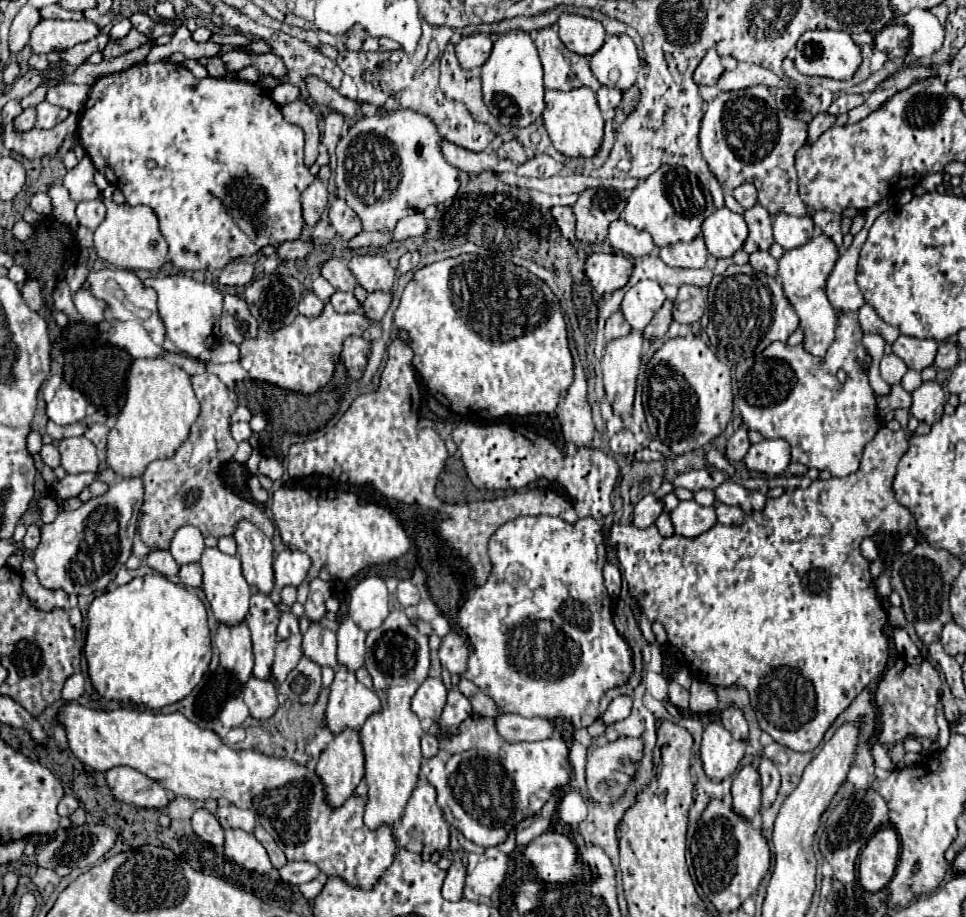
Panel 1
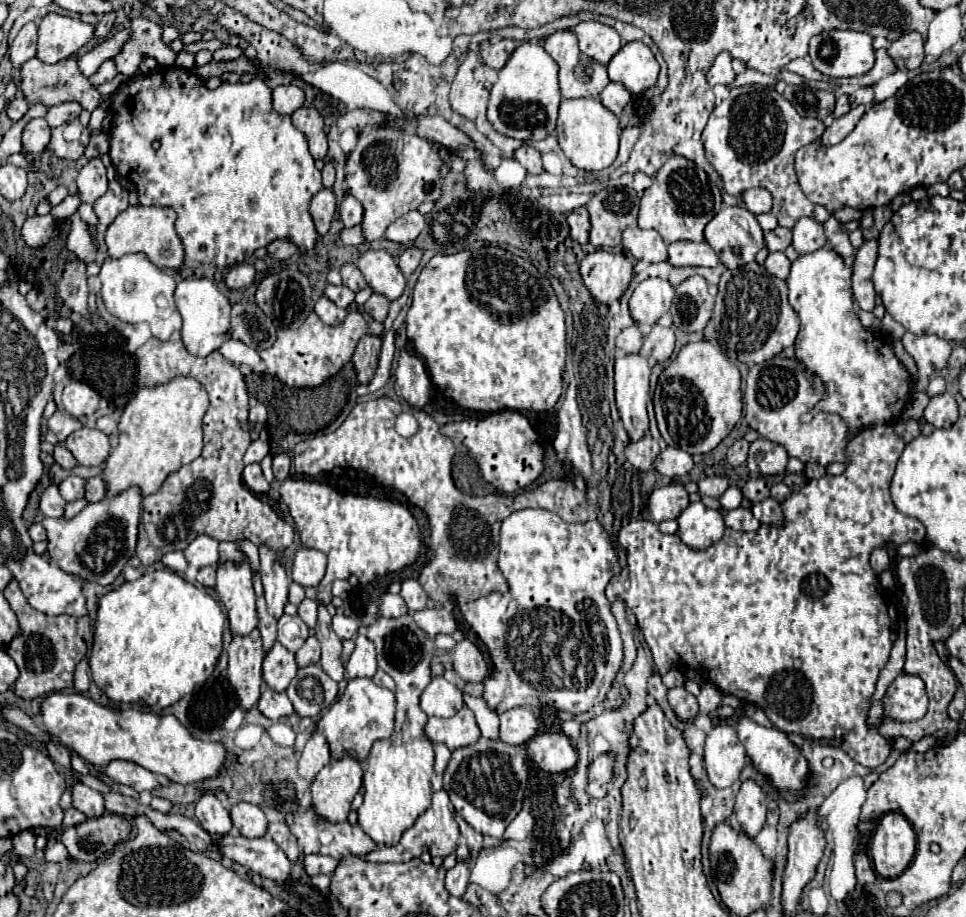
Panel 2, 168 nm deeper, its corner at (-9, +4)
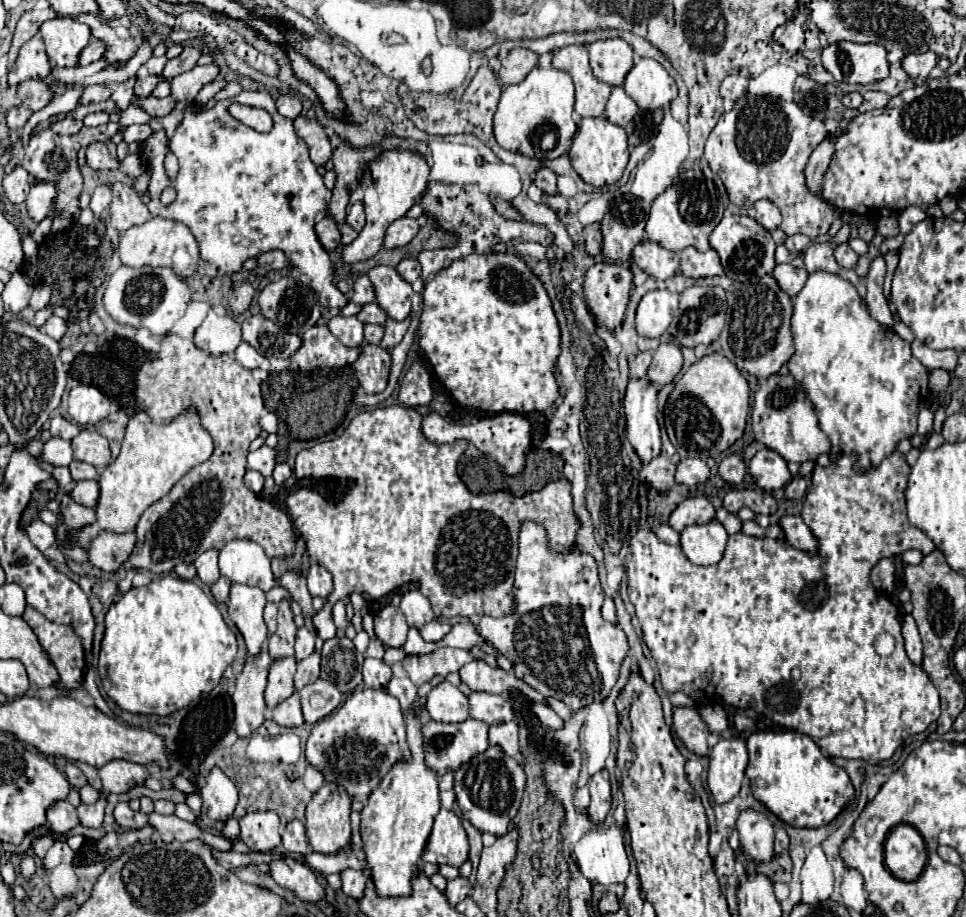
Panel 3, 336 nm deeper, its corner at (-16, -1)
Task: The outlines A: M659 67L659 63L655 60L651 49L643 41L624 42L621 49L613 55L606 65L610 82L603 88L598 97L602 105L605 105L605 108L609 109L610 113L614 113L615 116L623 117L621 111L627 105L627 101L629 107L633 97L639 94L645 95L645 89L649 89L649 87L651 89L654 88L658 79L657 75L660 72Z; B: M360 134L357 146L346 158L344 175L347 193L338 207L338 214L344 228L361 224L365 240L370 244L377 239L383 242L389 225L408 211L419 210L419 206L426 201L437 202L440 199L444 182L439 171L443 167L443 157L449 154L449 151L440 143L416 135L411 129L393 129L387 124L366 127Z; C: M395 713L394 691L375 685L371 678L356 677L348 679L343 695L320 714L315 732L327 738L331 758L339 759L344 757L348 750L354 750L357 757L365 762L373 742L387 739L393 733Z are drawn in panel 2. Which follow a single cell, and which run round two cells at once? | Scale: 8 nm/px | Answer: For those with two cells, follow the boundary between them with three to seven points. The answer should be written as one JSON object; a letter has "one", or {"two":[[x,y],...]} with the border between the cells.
{"A":{"two":[[610,82],[620,82],[633,96]]},"B":{"two":[[347,194],[352,194],[363,208],[360,223]]},"C":"one"}

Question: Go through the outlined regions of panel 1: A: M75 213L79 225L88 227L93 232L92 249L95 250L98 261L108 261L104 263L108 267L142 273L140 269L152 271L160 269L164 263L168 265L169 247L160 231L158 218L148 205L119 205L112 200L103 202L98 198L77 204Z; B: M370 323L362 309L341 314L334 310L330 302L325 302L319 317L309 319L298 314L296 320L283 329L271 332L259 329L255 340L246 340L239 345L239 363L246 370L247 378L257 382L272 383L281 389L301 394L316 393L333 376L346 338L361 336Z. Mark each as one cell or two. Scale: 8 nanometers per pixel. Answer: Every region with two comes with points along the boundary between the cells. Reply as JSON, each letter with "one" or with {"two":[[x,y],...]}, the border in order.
{"A":{"two":[[105,202],[106,211],[103,220],[93,232]]},"B":"one"}

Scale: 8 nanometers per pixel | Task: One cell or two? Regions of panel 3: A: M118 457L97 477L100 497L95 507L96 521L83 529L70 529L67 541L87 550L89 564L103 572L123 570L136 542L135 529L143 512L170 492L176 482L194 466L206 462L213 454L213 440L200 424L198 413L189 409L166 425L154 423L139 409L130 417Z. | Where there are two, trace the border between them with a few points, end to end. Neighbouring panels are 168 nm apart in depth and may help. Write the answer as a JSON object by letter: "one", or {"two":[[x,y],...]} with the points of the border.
{"A":{"two":[[134,531],[116,533],[102,530],[95,536],[87,549]]}}

